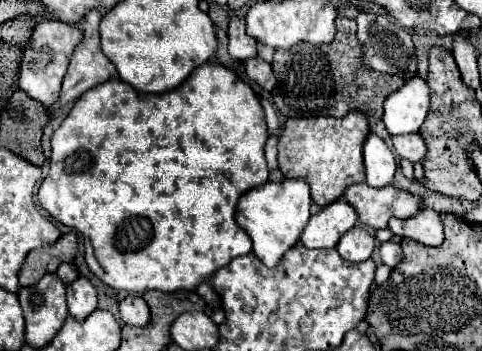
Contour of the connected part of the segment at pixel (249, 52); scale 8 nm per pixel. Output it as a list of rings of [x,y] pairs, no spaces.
[[[231,18],[229,20],[229,54],[233,60],[247,60],[257,56],[257,42],[247,36],[245,32],[245,20],[243,18]]]

